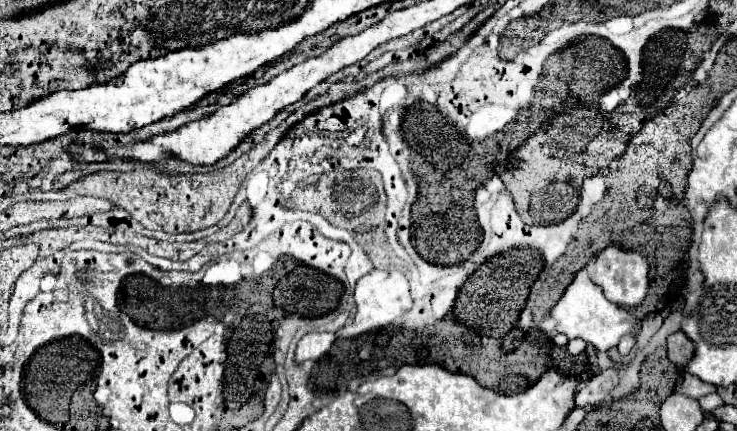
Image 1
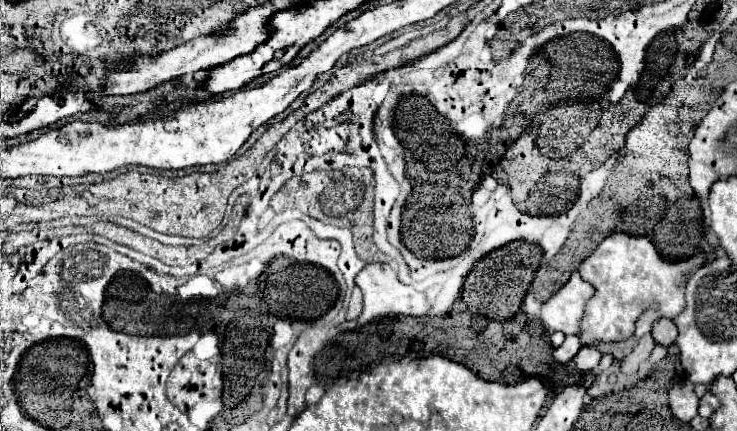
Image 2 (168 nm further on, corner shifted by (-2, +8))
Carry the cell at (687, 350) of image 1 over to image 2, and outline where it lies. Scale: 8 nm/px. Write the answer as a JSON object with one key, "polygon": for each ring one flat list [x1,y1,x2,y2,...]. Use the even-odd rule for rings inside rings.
{"polygon":[[658,319,658,321,652,325,652,331,650,331,654,343,666,345,666,347,670,347,670,345,674,343,674,335,676,335,676,333,678,333,678,331,676,331,676,327,674,327,674,323,672,323,670,319]]}

